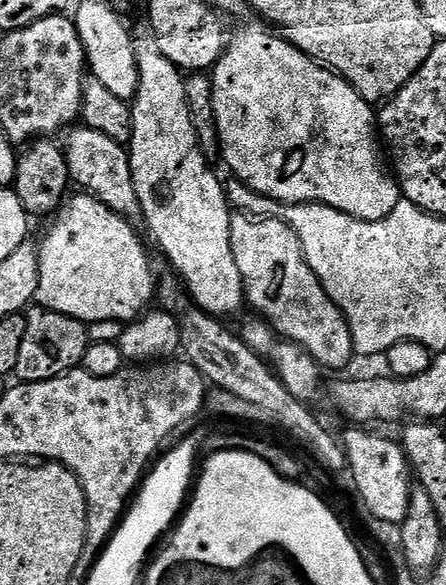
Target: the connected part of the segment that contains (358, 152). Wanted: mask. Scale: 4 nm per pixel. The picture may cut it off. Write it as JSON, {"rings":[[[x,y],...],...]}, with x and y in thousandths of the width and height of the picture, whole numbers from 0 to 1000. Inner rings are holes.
{"rings":[[[556,41],[538,56],[522,60],[511,72],[511,84],[502,94],[484,104],[475,132],[475,173],[480,174],[480,195],[484,197],[484,221],[493,231],[493,267],[511,279],[518,299],[561,318],[578,332],[596,338],[614,338],[635,349],[729,349],[753,356],[762,362],[785,366],[805,376],[854,376],[883,359],[883,352],[901,338],[895,313],[877,292],[861,294],[865,274],[859,265],[843,267],[843,239],[848,246],[848,198],[836,179],[807,166],[807,157],[771,135],[760,123],[744,121],[720,104],[697,97],[677,82],[666,82],[652,67],[635,60],[617,62],[608,46],[590,48],[583,41]]]}

